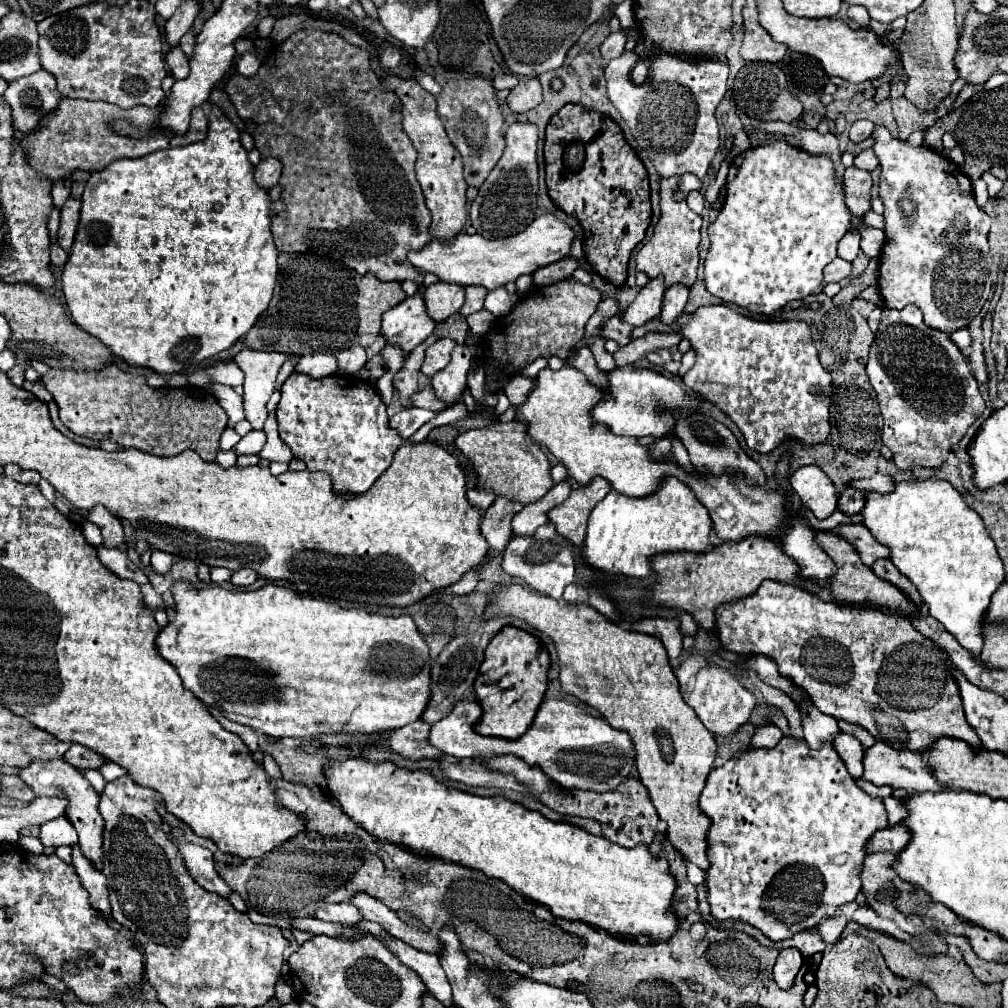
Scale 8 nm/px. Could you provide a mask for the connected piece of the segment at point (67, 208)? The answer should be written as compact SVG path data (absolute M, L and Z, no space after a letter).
M68 199L66 205L60 211L62 219L60 219L60 231L58 231L58 243L60 247L70 253L74 237L76 237L76 229L78 229L78 221L80 221L80 201L76 199Z

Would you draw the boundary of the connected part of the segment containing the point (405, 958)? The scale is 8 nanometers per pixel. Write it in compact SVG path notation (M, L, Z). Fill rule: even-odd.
M378 937L378 941L382 945L386 945L386 949L390 953L394 953L404 965L408 965L412 971L416 971L418 977L428 987L428 991L438 1001L442 1001L444 1005L452 1003L452 989L450 989L450 983L446 981L446 975L444 975L440 961L438 961L438 955L418 951L418 949L406 945L404 941L398 941L396 937L386 937L386 939Z

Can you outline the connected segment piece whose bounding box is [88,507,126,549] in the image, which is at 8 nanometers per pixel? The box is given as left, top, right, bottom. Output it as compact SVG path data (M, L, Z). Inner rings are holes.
M96 507L88 513L88 521L100 527L102 531L102 545L108 549L120 549L126 543L122 523L104 507Z

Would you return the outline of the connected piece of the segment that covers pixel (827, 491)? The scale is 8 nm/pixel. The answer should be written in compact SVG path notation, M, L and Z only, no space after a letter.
M804 465L790 477L790 485L798 501L818 519L826 519L836 511L836 489L830 477L816 465Z

